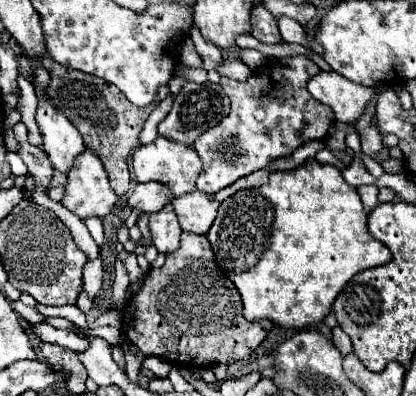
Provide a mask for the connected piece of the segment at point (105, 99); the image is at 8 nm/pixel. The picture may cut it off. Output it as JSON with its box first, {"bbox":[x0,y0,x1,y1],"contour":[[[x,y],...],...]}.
{"bbox":[43,56,159,196],"contour":[[[43,56],[43,66],[51,74],[51,88],[47,92],[53,104],[59,110],[63,110],[65,116],[69,116],[73,126],[81,132],[85,146],[95,150],[101,156],[109,174],[111,188],[115,190],[117,196],[123,196],[129,190],[129,182],[131,182],[127,156],[131,154],[131,150],[139,146],[139,134],[143,130],[143,124],[149,118],[149,114],[155,110],[155,106],[159,104],[159,98],[151,106],[139,108],[131,104],[127,96],[119,88],[109,84],[107,80],[99,80],[79,70],[63,68],[61,64],[55,64],[51,56]]]}

